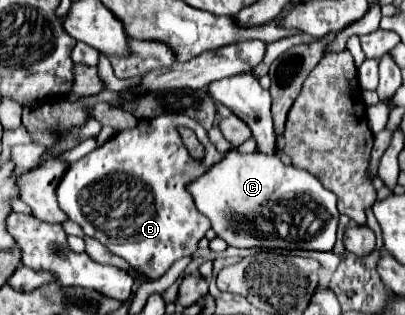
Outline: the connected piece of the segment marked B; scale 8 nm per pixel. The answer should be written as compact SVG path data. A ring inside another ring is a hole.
M183 114L155 116L151 120L139 120L135 128L117 132L103 146L99 146L85 158L71 164L69 172L65 172L61 180L61 186L57 188L57 200L61 210L69 216L69 220L77 222L87 236L99 240L113 254L121 256L131 268L157 280L173 266L173 262L177 262L183 256L191 256L197 250L199 240L205 238L207 230L211 228L211 222L205 216L201 216L201 212L195 208L193 198L187 192L187 186L205 172L209 172L209 168L215 166L219 160L221 154L209 142L207 130L195 118ZM177 126L187 126L197 134L199 142L205 146L203 162L195 162L189 156L177 132Z

